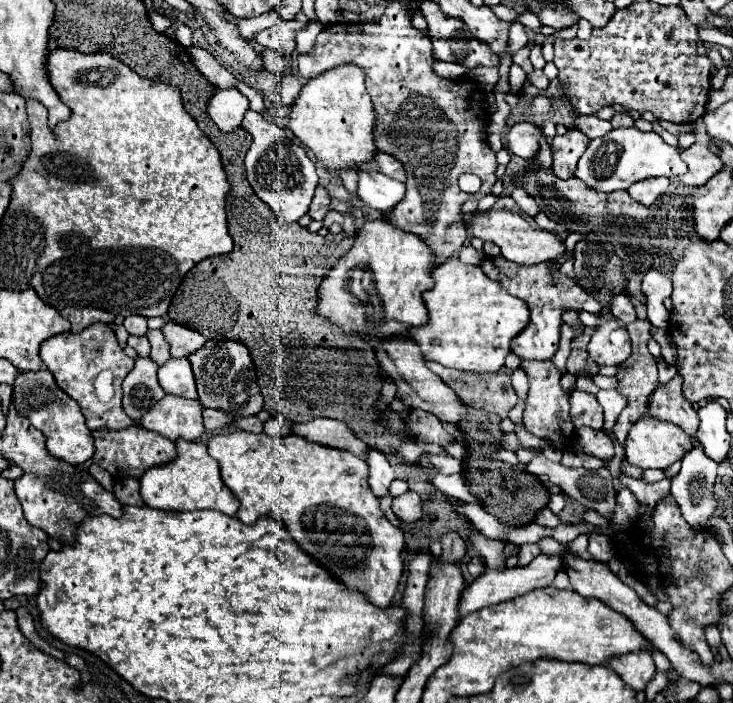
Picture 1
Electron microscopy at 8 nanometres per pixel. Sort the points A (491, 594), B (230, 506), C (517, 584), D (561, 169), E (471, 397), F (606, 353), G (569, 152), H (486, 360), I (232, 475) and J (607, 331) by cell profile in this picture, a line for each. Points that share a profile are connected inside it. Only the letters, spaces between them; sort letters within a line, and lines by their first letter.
A C
B
D G
E
F J
H
I

